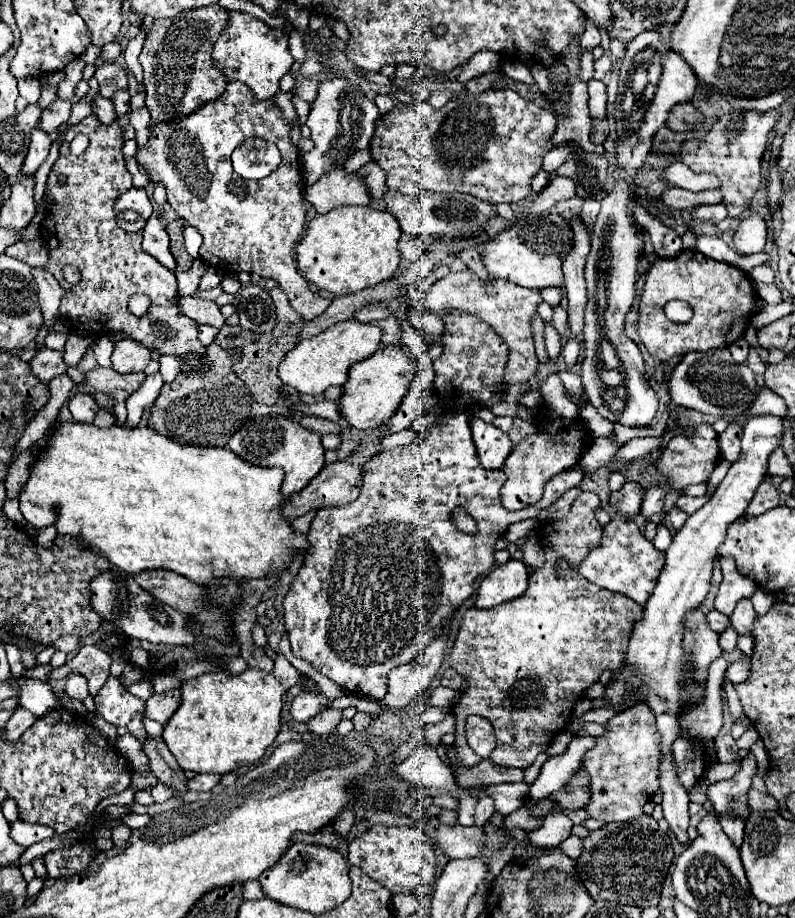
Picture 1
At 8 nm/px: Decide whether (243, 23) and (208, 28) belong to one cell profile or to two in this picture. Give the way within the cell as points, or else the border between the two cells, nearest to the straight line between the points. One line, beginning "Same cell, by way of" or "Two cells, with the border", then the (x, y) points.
Two cells, with the border (228, 11), (228, 27), (220, 34), (219, 40), (214, 44), (212, 56), (217, 67), (226, 75), (229, 81)

